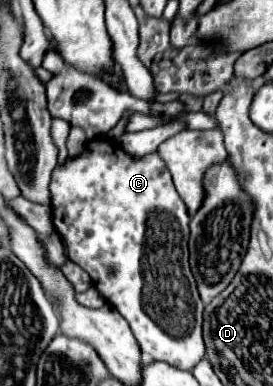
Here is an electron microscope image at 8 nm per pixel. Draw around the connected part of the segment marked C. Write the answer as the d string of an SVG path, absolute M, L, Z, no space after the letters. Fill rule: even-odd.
M94 138L88 142L88 146L84 148L84 152L80 156L68 156L66 162L58 164L52 172L52 182L50 182L50 200L52 200L52 214L54 214L54 228L56 232L64 238L64 244L68 246L68 258L78 264L82 270L86 270L96 286L96 290L104 296L104 300L110 306L116 306L116 310L122 314L124 320L128 320L128 326L140 346L140 350L148 356L152 356L154 360L162 360L168 362L170 366L176 366L180 370L192 370L198 360L204 356L204 340L202 340L202 310L204 304L198 296L198 288L196 288L196 280L192 276L190 264L188 264L188 224L190 224L190 216L188 210L182 202L182 198L176 194L176 188L172 186L172 176L168 174L168 168L164 166L164 162L160 162L160 154L146 154L146 156L132 156L128 152L124 152L120 148L120 144L114 138Z

